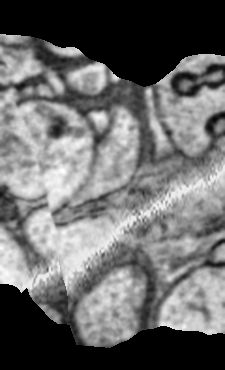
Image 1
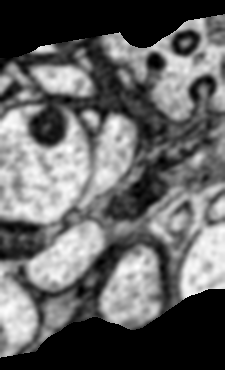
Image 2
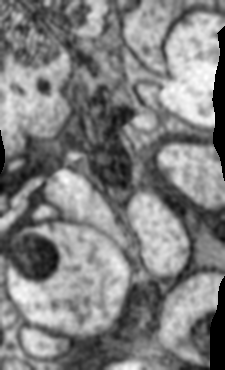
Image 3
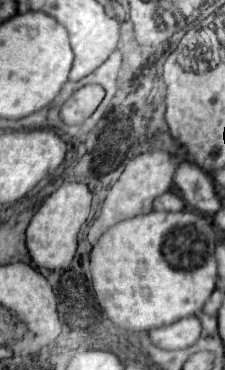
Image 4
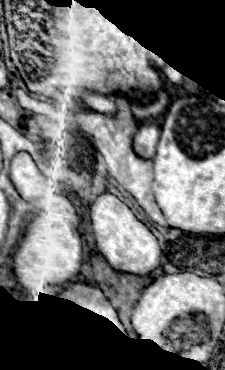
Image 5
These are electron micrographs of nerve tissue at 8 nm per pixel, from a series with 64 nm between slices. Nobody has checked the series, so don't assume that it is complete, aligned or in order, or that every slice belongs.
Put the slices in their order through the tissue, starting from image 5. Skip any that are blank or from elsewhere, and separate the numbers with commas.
5, 4, 3, 2, 1

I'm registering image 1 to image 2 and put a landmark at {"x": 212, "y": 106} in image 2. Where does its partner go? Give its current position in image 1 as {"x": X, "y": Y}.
{"x": 224, "y": 144}

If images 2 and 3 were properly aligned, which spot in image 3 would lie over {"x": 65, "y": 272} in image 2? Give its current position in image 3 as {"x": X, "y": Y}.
{"x": 175, "y": 238}

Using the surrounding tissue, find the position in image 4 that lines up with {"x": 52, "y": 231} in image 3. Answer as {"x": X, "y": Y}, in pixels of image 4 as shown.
{"x": 163, "y": 224}

